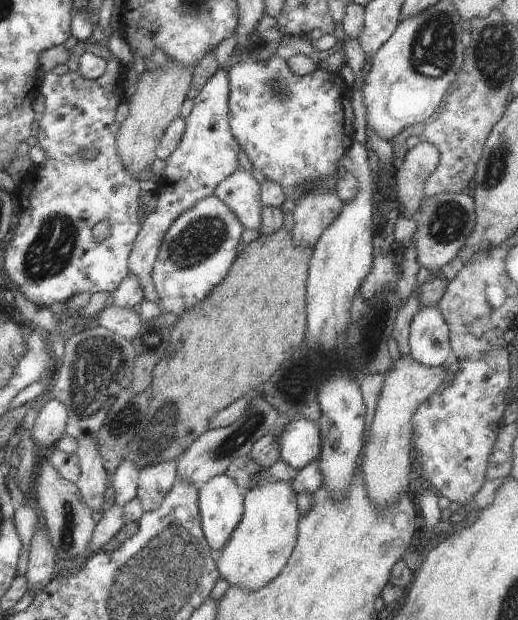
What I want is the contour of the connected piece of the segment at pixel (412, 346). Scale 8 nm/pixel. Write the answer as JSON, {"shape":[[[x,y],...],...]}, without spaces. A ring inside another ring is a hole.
{"shape":[[[438,306],[421,307],[409,327],[409,354],[422,365],[440,367],[453,359],[450,327]]]}

